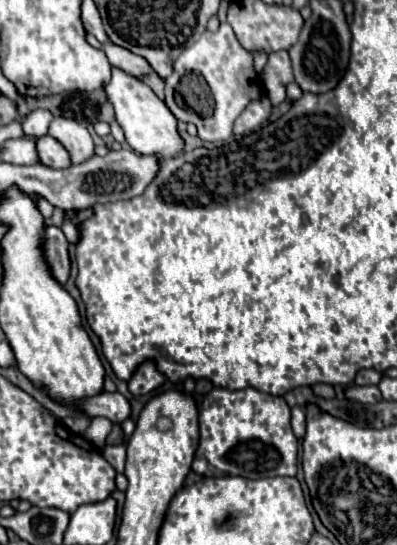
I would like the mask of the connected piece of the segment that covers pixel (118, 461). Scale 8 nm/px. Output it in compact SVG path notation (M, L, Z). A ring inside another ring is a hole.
M106 446L102 454L114 468L118 468L118 472L122 472L126 460L126 446Z

